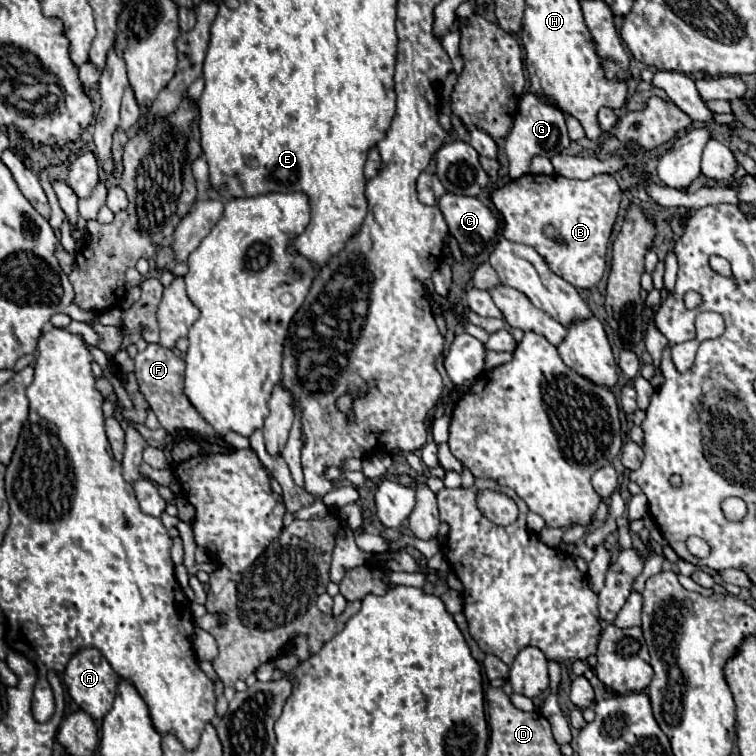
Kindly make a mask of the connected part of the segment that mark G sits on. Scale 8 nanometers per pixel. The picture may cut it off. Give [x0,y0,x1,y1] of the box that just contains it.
[505,93,569,179]

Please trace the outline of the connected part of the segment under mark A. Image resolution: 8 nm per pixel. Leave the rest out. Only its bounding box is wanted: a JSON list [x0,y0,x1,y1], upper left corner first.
[63,647,119,721]

